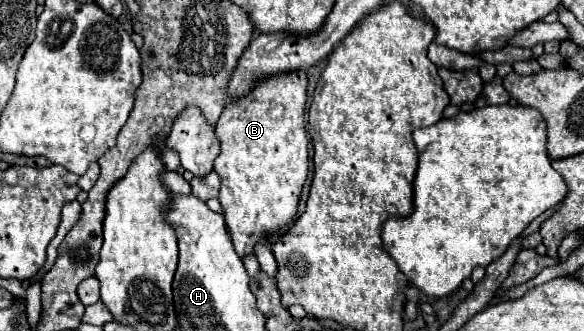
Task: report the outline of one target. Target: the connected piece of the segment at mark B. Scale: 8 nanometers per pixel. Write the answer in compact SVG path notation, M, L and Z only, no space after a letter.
M288 71L256 81L252 89L226 105L216 121L220 155L214 171L222 179L220 203L236 253L254 253L254 245L282 225L290 225L298 211L298 199L308 175L306 137L306 71Z

